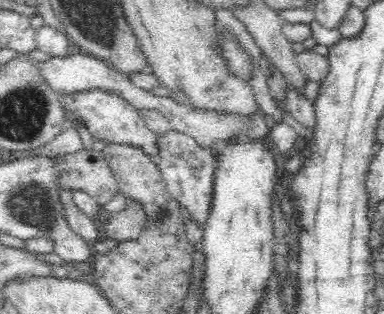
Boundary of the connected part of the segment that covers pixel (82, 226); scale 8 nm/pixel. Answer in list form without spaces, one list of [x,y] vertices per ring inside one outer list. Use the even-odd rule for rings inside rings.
[[[72,190],[61,191],[59,194],[62,203],[62,214],[66,224],[76,236],[88,241],[101,241],[96,223],[82,212],[72,199]]]

